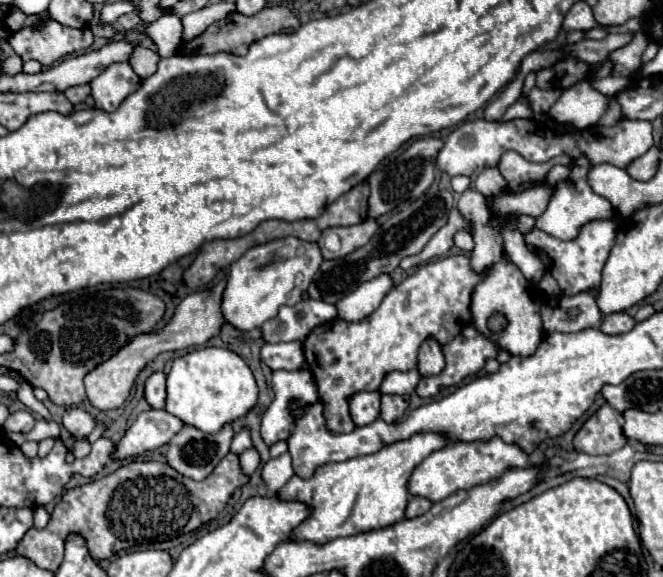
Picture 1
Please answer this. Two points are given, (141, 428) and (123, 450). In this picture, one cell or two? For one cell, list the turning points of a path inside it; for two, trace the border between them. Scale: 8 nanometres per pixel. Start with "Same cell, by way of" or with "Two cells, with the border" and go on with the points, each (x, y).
Same cell, by way of (126, 445)

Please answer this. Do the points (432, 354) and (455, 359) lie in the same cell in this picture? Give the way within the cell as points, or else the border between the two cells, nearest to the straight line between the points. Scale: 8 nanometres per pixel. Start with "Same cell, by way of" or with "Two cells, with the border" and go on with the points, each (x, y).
Two cells, with the border (421, 376), (438, 375), (438, 373), (440, 373), (440, 371), (444, 369), (445, 359), (444, 354), (442, 353), (443, 346)

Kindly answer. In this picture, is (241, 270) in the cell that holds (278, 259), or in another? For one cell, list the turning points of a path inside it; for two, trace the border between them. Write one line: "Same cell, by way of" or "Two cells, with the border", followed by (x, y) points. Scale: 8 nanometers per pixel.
Same cell, by way of (259, 262)

